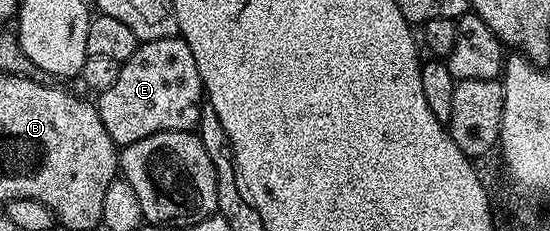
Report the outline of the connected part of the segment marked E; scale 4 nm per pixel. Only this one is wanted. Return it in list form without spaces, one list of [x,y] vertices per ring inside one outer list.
[[[180,37],[142,42],[136,53],[121,64],[119,77],[115,77],[115,85],[96,96],[95,106],[107,133],[118,148],[131,145],[143,137],[151,137],[160,131],[193,131],[201,121],[203,84],[191,49]]]

